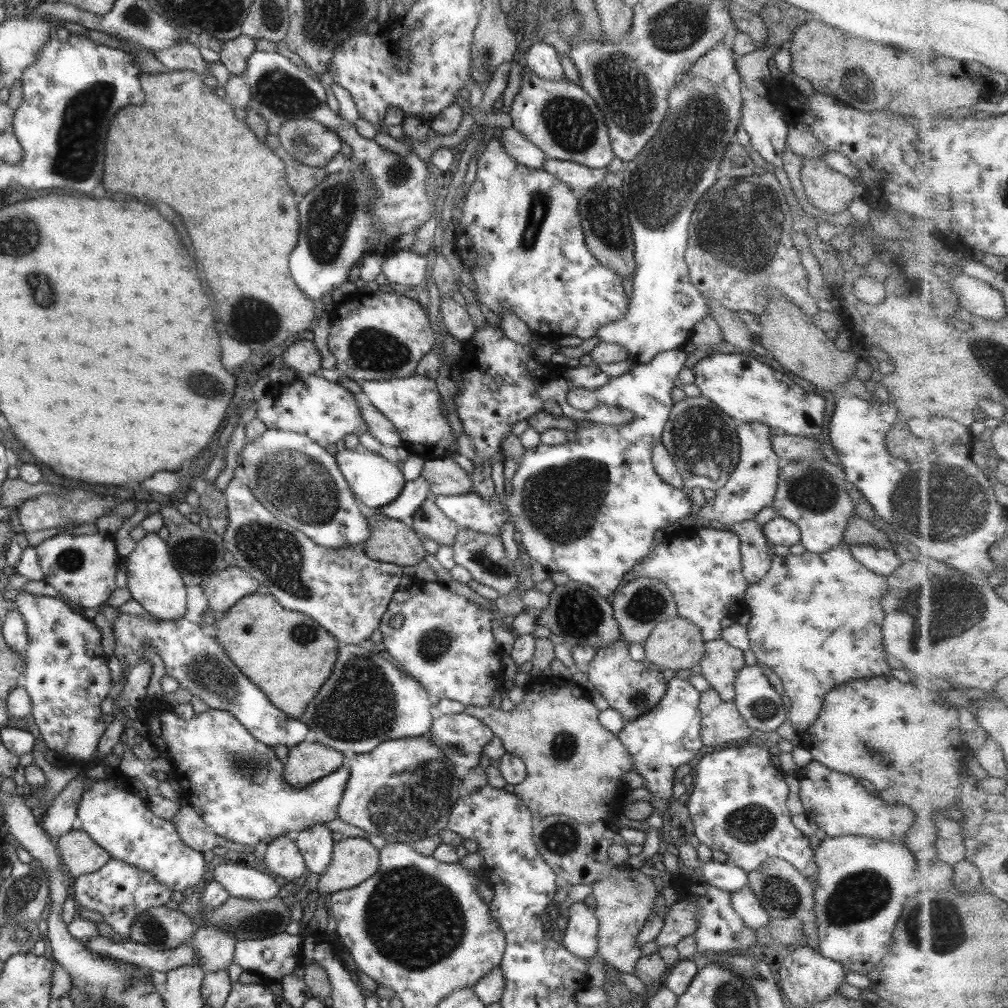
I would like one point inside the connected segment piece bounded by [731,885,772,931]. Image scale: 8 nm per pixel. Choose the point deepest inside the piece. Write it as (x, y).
(746, 903)

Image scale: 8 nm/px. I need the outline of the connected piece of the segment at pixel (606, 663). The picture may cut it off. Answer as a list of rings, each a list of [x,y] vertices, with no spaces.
[[[624,639],[604,648],[598,648],[595,658],[588,665],[586,674],[594,688],[606,698],[609,707],[621,714],[624,723],[651,711],[663,698],[668,682],[664,679],[663,669],[658,666],[646,668],[643,662],[635,662],[630,657],[629,644]]]

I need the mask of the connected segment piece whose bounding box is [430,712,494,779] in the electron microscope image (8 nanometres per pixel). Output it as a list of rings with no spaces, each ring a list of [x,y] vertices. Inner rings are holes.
[[[468,713],[450,715],[440,715],[433,719],[431,725],[430,741],[434,747],[439,748],[446,756],[447,760],[454,765],[456,776],[464,779],[468,770],[480,765],[482,749],[494,737],[491,730],[486,725],[480,724],[480,721]]]

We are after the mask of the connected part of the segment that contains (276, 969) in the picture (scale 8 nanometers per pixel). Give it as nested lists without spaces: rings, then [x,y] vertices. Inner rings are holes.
[[[286,932],[264,938],[262,940],[242,940],[235,944],[233,962],[238,964],[244,972],[249,971],[262,977],[270,978],[272,982],[281,982],[287,975],[294,972],[294,968],[303,960],[303,937],[300,934],[290,935]]]

